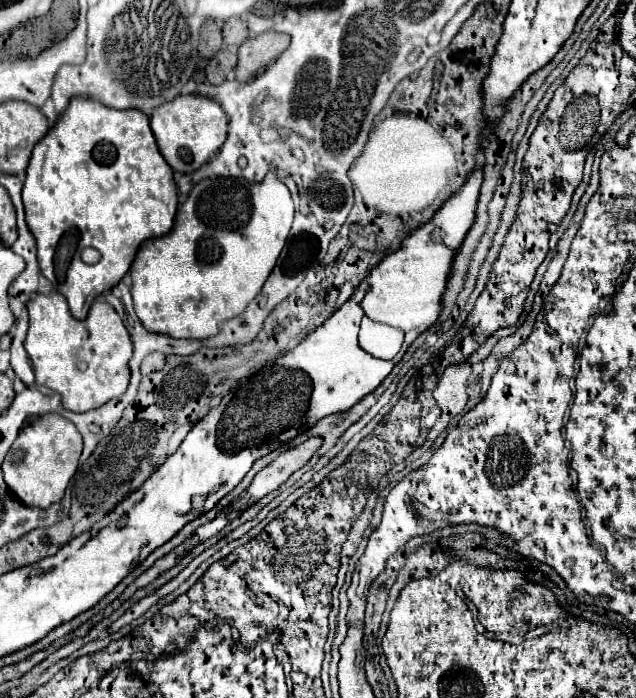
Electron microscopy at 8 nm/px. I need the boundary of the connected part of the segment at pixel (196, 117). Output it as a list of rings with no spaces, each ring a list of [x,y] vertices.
[[[180,95],[154,109],[150,127],[166,163],[178,173],[194,173],[220,151],[228,133],[228,117],[214,99],[202,95]]]

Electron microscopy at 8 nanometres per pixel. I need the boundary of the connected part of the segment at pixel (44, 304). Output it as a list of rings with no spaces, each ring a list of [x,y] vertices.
[[[52,291],[50,295],[38,293],[32,301],[28,301],[26,307],[28,307],[28,315],[30,315],[30,329],[28,329],[24,347],[30,355],[30,361],[32,361],[32,367],[36,373],[36,383],[46,385],[52,391],[60,393],[62,405],[68,411],[84,413],[84,411],[102,407],[106,401],[120,397],[126,391],[128,381],[130,381],[128,361],[132,357],[132,341],[130,341],[130,333],[126,331],[120,315],[114,311],[114,307],[110,307],[106,301],[94,301],[88,317],[84,321],[76,321],[70,315],[66,299],[56,291]]]

